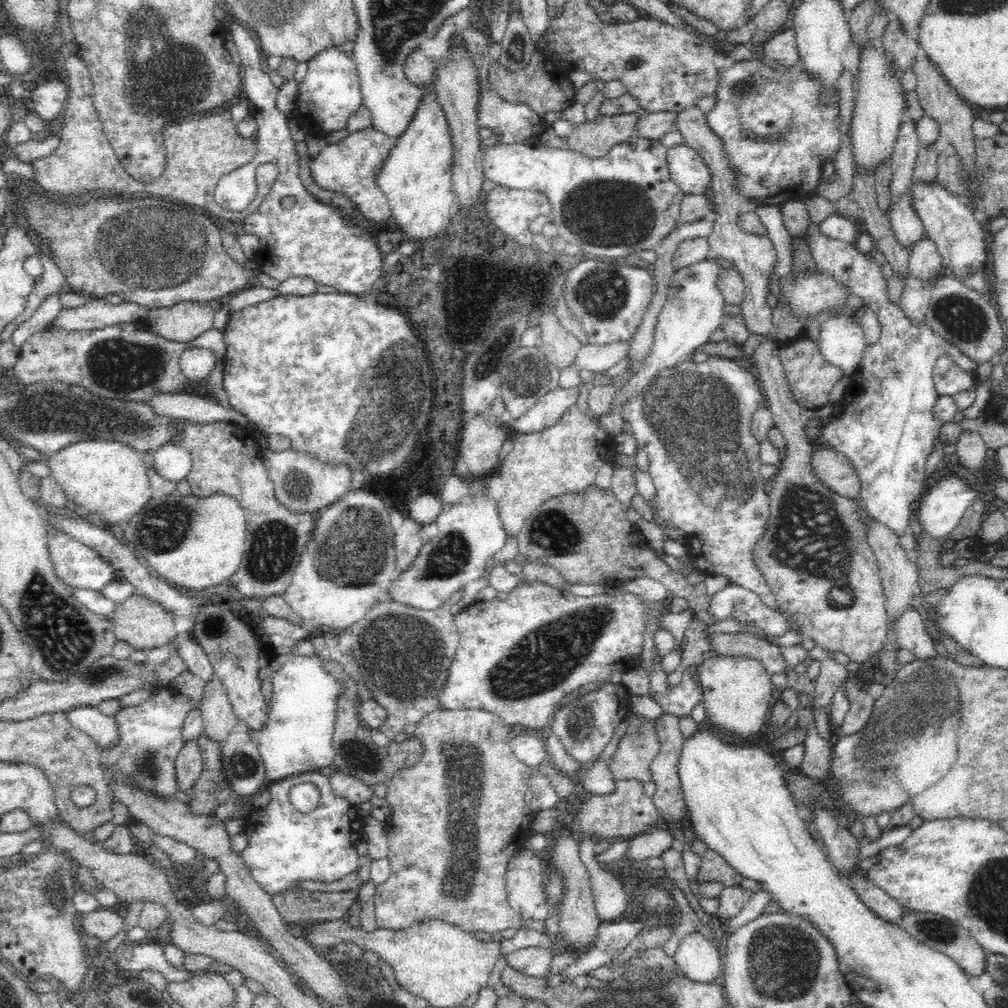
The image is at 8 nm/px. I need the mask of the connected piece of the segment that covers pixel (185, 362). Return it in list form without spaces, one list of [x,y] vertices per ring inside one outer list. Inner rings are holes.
[[[184,348],[180,354],[180,370],[191,381],[206,380],[218,364],[220,356],[205,348]]]

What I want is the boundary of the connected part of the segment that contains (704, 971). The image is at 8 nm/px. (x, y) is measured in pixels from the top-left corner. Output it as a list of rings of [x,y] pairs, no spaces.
[[[690,932],[675,952],[676,968],[695,983],[714,983],[723,972],[721,939],[712,941],[700,932]]]

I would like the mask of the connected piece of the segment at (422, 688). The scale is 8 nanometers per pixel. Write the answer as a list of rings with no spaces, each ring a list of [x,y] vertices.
[[[385,597],[378,599],[366,612],[366,616],[356,624],[352,624],[349,630],[351,651],[360,680],[372,694],[372,699],[388,713],[386,722],[377,729],[378,731],[392,740],[396,735],[404,732],[407,724],[418,725],[418,722],[433,710],[442,708],[436,694],[446,685],[449,668],[459,648],[458,629],[456,629],[454,615],[449,609],[414,608]]]

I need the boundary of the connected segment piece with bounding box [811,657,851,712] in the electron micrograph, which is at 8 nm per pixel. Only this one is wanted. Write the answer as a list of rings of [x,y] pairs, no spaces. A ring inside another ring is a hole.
[[[832,658],[822,660],[821,670],[816,680],[816,695],[812,705],[812,712],[816,708],[828,708],[838,688],[842,686],[851,675],[846,666],[838,664]]]

